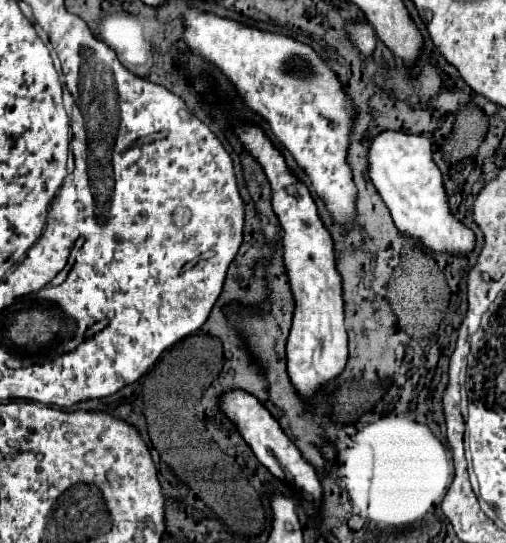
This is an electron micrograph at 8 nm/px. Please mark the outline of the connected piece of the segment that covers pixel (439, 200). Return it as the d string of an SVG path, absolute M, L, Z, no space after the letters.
M385 130L377 134L371 144L369 144L369 178L387 204L395 226L401 230L401 234L411 236L415 242L423 244L425 248L431 248L435 252L449 252L449 254L467 254L475 246L475 234L457 222L449 210L447 204L447 194L443 188L443 178L433 162L433 152L431 152L431 142L425 136L413 136L405 132L395 132L395 130Z

